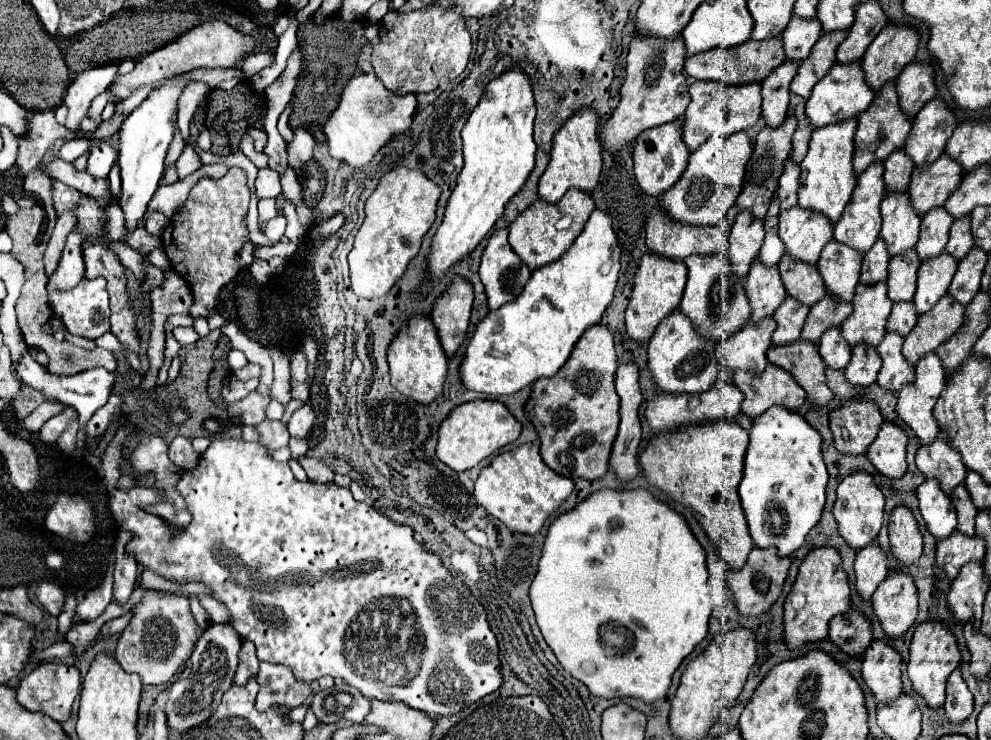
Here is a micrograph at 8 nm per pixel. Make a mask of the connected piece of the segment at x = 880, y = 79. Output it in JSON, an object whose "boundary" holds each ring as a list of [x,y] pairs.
{"boundary":[[[885,26],[879,36],[871,42],[871,46],[867,48],[865,56],[861,58],[861,70],[865,72],[865,82],[869,84],[869,88],[873,92],[879,92],[883,84],[895,80],[903,68],[913,62],[915,52],[917,52],[917,44],[919,44],[919,34],[913,28],[907,26]]]}

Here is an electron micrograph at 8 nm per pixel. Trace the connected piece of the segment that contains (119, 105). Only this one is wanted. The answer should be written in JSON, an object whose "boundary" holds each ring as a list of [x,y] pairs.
{"boundary":[[[145,84],[145,86],[139,86],[139,88],[129,96],[129,98],[115,102],[114,115],[131,113],[149,95],[147,91],[150,85],[151,84]]]}

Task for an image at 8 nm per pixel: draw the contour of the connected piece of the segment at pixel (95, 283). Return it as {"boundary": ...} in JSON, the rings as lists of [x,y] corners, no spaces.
{"boundary":[[[83,278],[75,288],[65,292],[49,294],[51,310],[63,318],[69,332],[83,338],[99,338],[101,334],[109,332],[109,294],[107,294],[107,280],[105,278]]]}

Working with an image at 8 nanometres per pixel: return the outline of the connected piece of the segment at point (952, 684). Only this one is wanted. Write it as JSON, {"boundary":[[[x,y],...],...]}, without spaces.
{"boundary":[[[959,668],[947,680],[947,700],[945,716],[951,724],[963,724],[973,712],[973,694],[969,692],[965,680],[961,678]]]}

